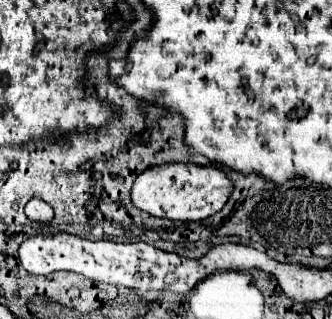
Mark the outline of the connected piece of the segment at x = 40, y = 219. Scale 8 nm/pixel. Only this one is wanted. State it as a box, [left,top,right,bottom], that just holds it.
[26,199,54,225]

